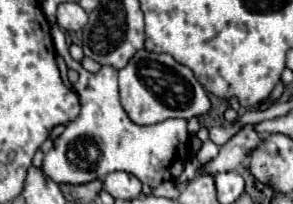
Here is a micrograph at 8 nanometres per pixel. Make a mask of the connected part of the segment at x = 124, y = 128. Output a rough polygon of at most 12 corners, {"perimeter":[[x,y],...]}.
{"perimeter":[[118,69],[80,73],[80,115],[44,155],[56,183],[112,171],[158,187],[190,159],[188,121],[136,125],[118,97]]}

